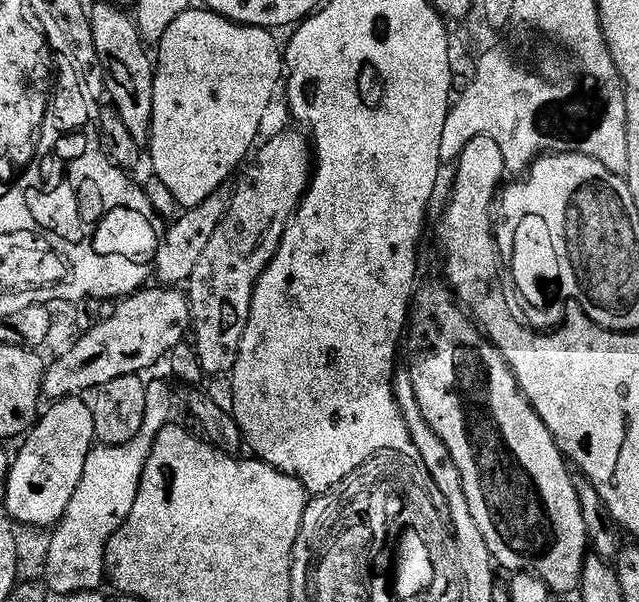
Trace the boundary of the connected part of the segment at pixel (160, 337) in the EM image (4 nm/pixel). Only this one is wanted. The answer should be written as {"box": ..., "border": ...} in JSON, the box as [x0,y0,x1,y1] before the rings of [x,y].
{"box":[42,286,191,401],"border":[[[147,286],[127,295],[118,303],[111,318],[95,322],[64,357],[47,366],[42,394],[50,401],[69,399],[88,393],[93,387],[108,385],[108,381],[116,381],[116,377],[142,375],[153,363],[161,359],[163,362],[173,347],[187,338],[191,327],[190,300],[185,290],[173,286]]]}

